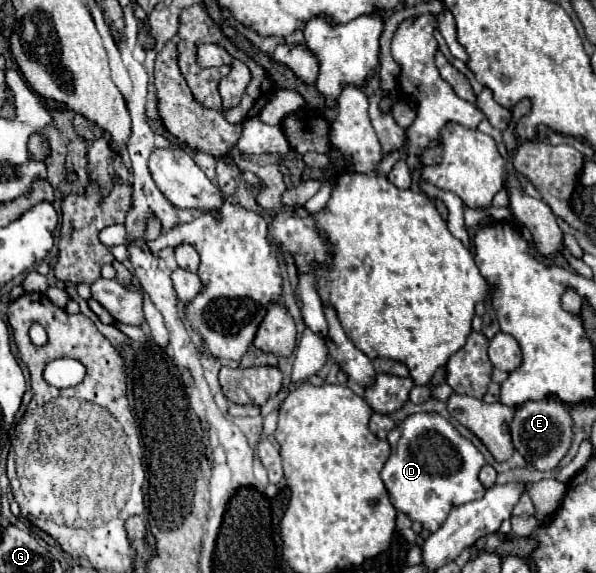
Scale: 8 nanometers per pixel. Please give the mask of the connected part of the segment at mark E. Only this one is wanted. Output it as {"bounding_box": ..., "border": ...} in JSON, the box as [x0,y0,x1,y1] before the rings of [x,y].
{"bounding_box":[509,397,573,471],"border":[[[553,397],[541,401],[525,401],[515,409],[515,415],[509,423],[511,441],[515,451],[537,471],[553,471],[561,459],[567,455],[573,441],[573,419],[569,409]]]}

